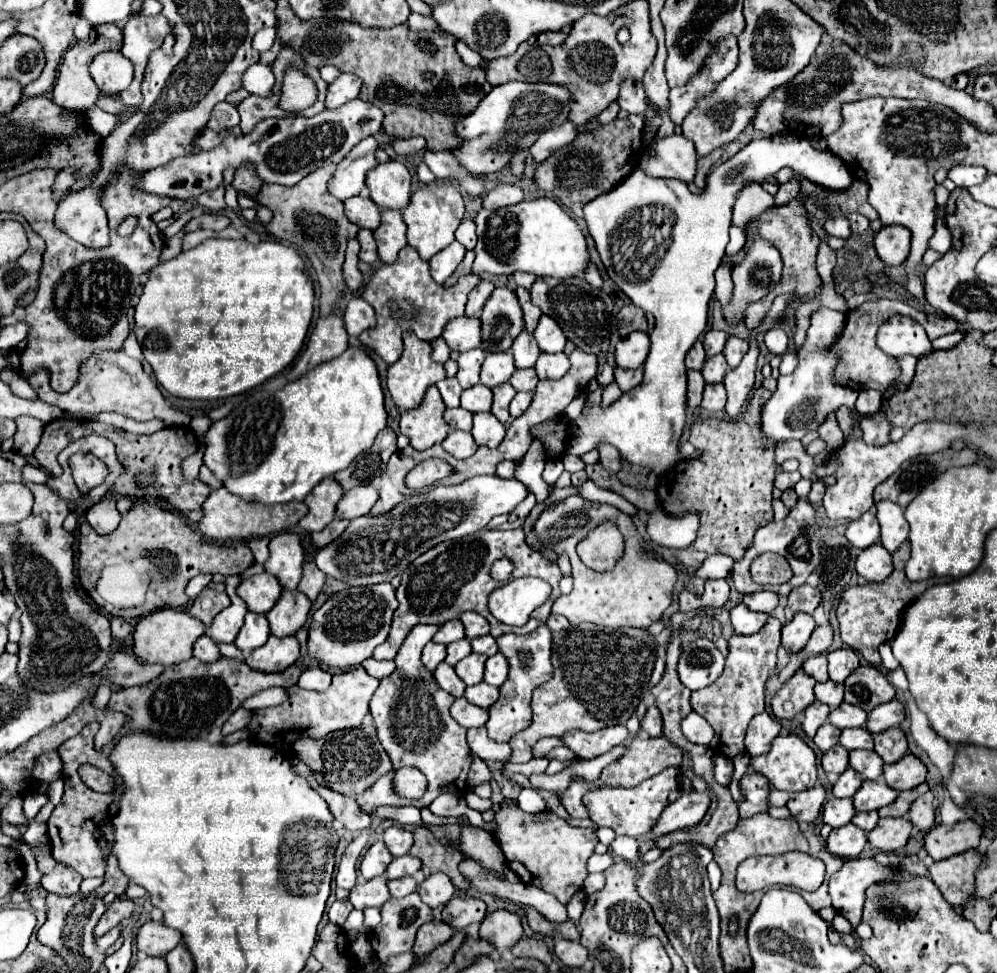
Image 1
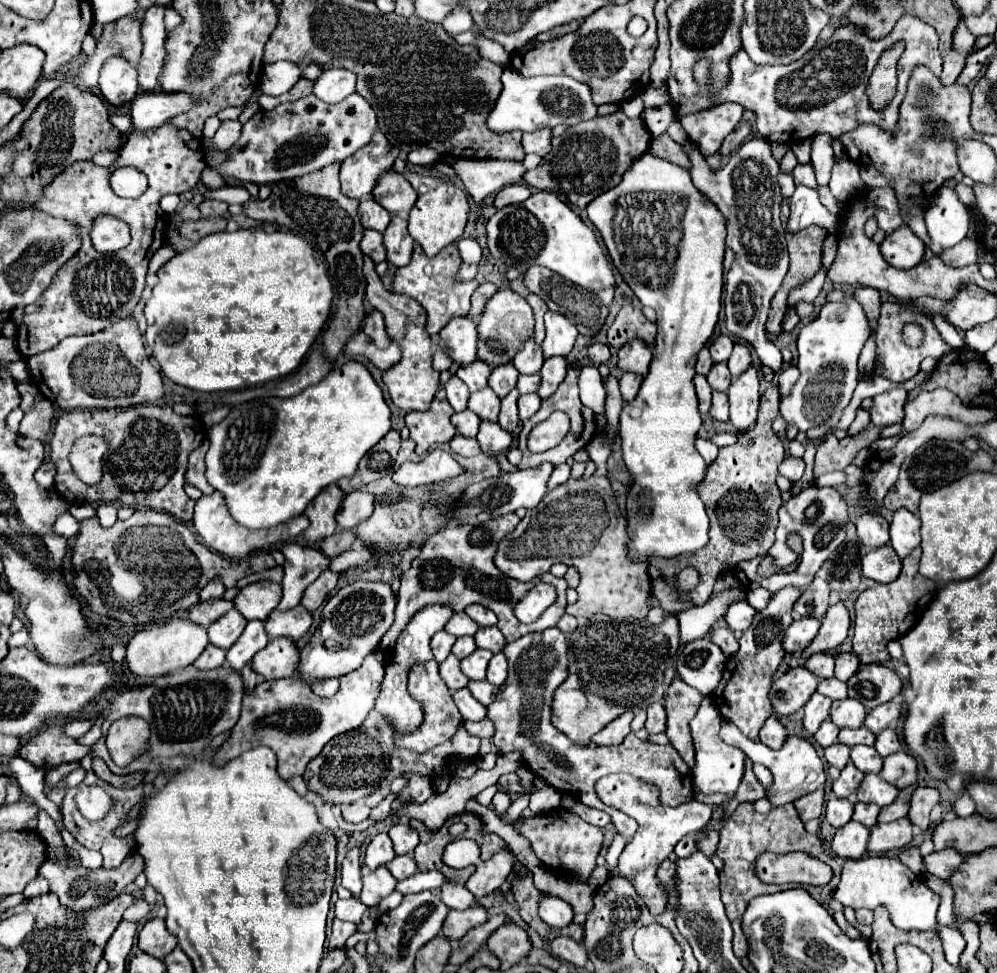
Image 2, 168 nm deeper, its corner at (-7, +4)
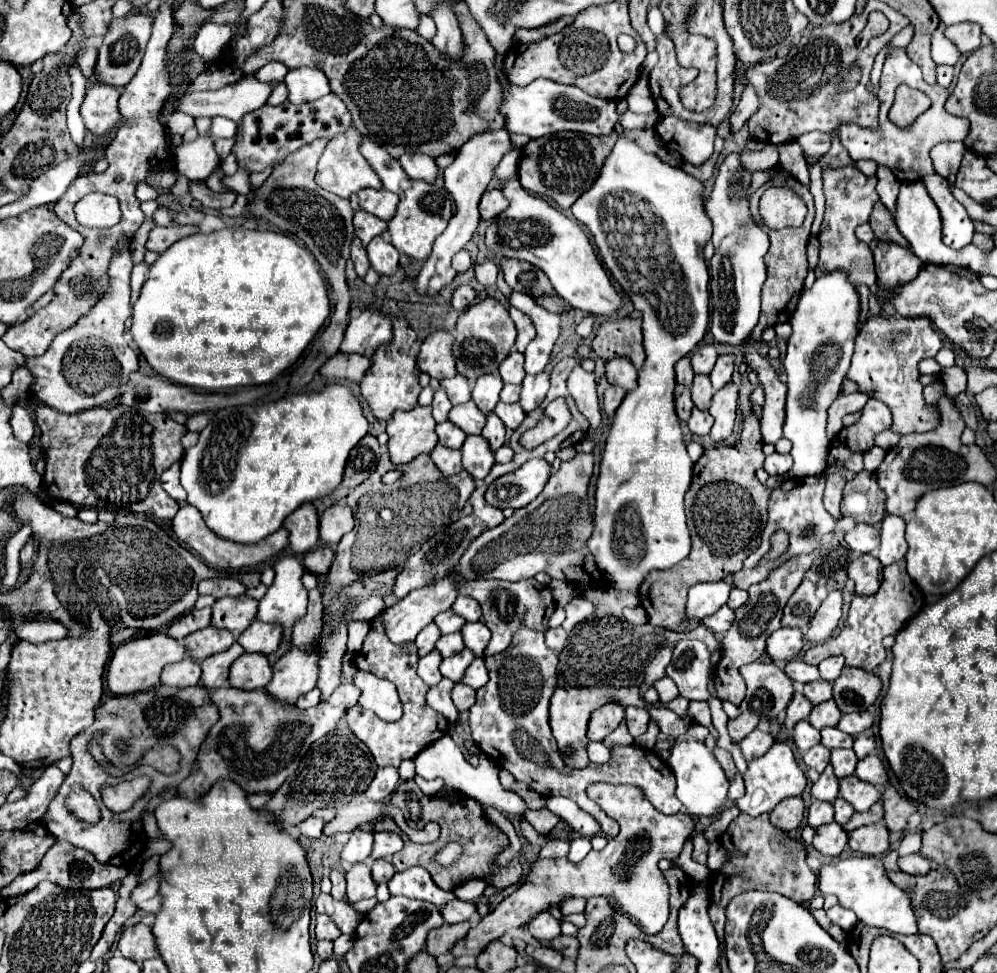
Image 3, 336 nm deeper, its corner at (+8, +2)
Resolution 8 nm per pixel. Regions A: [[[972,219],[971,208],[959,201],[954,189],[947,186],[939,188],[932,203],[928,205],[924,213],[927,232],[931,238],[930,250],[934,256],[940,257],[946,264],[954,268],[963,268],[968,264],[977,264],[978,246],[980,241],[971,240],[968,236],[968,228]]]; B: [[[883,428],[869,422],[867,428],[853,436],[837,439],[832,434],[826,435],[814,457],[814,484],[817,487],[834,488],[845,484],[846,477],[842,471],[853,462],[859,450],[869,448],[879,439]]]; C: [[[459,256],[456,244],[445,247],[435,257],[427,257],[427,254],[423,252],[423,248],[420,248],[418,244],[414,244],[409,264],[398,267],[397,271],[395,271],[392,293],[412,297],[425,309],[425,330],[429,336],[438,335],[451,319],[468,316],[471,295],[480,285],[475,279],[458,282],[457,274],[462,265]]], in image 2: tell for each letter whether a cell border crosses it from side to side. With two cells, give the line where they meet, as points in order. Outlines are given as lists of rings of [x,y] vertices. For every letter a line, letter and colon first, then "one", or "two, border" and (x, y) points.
A: two, border (967, 236), (956, 244), (943, 248), (938, 255)
B: two, border (842, 470), (839, 469), (815, 476)
C: one

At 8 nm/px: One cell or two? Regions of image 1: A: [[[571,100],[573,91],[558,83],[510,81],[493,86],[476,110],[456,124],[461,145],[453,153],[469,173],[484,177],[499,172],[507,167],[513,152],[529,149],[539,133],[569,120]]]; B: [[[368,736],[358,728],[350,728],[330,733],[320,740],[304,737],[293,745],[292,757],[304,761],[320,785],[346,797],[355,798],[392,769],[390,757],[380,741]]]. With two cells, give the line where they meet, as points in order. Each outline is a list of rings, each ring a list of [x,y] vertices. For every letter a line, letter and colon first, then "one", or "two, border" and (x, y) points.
A: one
B: one

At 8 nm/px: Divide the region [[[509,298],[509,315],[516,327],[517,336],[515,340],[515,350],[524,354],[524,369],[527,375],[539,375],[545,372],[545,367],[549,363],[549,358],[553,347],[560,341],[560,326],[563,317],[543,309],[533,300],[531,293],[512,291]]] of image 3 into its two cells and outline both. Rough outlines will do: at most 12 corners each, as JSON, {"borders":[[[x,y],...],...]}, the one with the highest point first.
{"borders":[[[512,291],[509,305],[534,322],[523,351],[527,375],[545,372],[560,341],[563,317],[543,309],[531,293]],[[508,310],[517,331],[515,350],[523,353],[536,337],[534,322],[523,311]]]}

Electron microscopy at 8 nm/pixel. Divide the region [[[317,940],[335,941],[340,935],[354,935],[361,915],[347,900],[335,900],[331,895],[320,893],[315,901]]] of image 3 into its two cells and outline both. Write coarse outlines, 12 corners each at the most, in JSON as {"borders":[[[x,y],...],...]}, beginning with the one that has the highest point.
{"borders":[[[321,892],[318,914],[328,915],[341,933],[355,934],[363,915],[347,900]],[[325,914],[316,915],[317,940],[335,941],[343,935]]]}

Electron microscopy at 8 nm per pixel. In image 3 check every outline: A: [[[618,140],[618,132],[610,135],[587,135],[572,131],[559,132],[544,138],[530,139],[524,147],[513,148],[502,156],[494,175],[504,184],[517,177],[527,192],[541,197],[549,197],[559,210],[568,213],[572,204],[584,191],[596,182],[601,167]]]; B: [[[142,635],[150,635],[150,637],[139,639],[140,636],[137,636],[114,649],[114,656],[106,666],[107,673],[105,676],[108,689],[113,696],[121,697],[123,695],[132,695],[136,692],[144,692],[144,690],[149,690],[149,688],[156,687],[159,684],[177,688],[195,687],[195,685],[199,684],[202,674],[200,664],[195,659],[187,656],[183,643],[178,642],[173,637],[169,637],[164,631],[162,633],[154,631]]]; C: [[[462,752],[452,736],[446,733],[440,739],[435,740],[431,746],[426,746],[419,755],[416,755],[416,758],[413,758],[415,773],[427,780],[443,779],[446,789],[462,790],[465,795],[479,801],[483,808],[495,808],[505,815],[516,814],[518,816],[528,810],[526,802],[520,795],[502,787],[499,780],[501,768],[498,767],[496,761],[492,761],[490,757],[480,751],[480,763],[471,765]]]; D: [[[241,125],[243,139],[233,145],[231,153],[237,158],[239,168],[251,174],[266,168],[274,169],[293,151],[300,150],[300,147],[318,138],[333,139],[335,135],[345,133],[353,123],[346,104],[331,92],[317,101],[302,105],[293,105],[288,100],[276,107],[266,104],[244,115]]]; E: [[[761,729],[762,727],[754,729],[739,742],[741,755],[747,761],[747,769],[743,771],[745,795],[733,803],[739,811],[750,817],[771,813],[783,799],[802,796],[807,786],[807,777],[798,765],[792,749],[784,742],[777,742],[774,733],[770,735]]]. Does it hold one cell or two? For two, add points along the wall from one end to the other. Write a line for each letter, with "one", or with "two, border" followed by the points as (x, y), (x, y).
A: two, border (519, 149), (518, 163), (516, 176)
B: two, border (187, 656), (168, 664), (159, 674), (160, 683)
C: one
D: one
E: two, border (776, 741), (765, 753), (747, 762)

